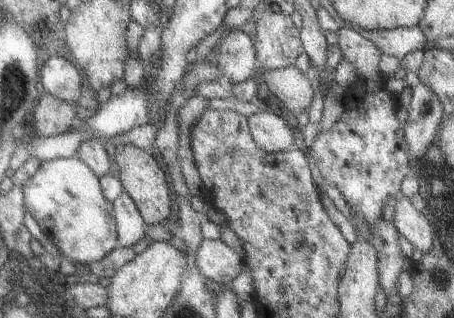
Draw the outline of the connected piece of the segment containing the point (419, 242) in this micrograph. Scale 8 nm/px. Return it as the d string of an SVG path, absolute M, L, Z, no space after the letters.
M401 195L397 196L397 204L393 214L393 224L398 228L399 235L406 238L413 245L414 249L419 249L424 254L432 249L434 234L427 215L424 212L418 211L409 198Z

